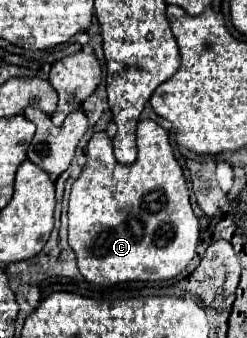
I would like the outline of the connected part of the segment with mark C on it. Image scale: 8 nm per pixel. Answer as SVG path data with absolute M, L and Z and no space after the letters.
M146 119L140 121L136 129L136 145L137 145L137 159L132 165L120 165L112 153L112 139L102 131L102 133L94 133L94 137L88 141L86 145L86 165L80 173L80 177L76 179L76 183L72 185L70 191L70 209L68 209L68 243L76 253L78 259L78 269L80 273L86 277L86 281L102 285L102 287L110 287L116 283L124 283L124 281L166 281L176 277L178 273L182 273L186 269L186 265L192 261L192 257L196 255L196 243L198 243L198 229L196 229L196 215L190 207L190 195L188 195L188 187L186 187L186 179L182 173L182 167L178 165L174 151L170 147L168 141L168 133L154 121Z

